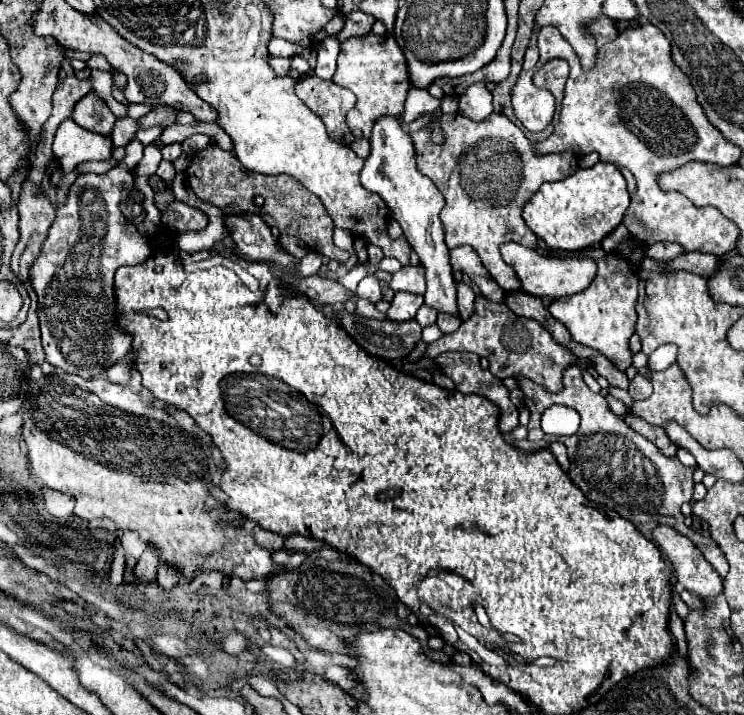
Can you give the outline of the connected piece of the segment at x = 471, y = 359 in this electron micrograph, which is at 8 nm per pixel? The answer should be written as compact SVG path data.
M442 353L436 357L436 363L444 371L444 375L454 381L460 393L484 395L502 409L498 427L504 435L520 425L518 409L508 399L508 389L488 369L480 367L476 353Z

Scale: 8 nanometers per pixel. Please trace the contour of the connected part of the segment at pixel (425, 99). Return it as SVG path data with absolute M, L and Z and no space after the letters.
M410 89L406 97L406 109L402 113L402 123L408 125L422 113L434 113L440 107L440 99L434 99L426 89Z

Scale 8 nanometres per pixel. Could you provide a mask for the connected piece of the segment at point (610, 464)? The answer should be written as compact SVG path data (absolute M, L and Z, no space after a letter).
M572 365L564 371L564 391L558 395L548 393L546 389L542 389L540 385L536 385L534 381L522 375L516 375L516 381L524 393L524 405L530 411L530 423L528 423L530 441L546 437L544 431L540 429L540 417L548 407L566 405L580 413L582 423L578 433L566 437L564 443L568 447L568 457L570 457L568 475L584 491L588 499L592 499L594 503L608 505L610 509L618 511L622 517L632 521L634 525L654 521L674 527L704 553L704 557L712 563L712 567L720 573L720 577L726 577L728 559L724 557L722 549L716 547L712 537L700 535L692 527L688 527L686 517L680 511L684 503L692 501L694 467L682 465L676 457L674 459L664 457L652 441L630 429L620 417L616 417L616 413L608 409L606 399L600 393L592 393L588 389L578 365Z

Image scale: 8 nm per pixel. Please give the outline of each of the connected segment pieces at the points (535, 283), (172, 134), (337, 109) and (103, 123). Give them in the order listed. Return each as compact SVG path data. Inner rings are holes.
M504 243L500 247L502 259L516 271L522 291L534 297L552 297L552 299L560 299L560 297L568 297L568 295L576 295L580 291L584 291L594 275L596 275L596 263L594 259L556 259L556 257L546 257L530 247L518 245L518 243Z
M190 123L190 125L170 125L168 129L164 129L164 133L160 135L160 141L164 145L168 143L182 143L186 137L190 137L192 133L198 133L198 127L202 127L202 123Z
M304 77L296 83L296 95L318 113L330 139L338 143L348 141L350 129L346 125L346 113L356 103L356 97L348 89L318 77Z
M88 93L74 105L72 119L80 127L94 133L102 133L106 137L112 135L112 125L116 123L116 117L112 117L112 111L96 93Z

